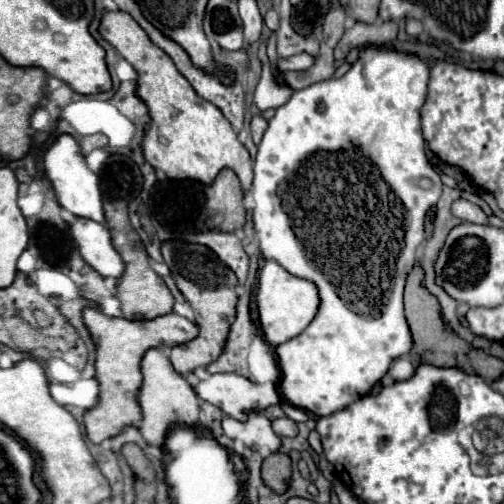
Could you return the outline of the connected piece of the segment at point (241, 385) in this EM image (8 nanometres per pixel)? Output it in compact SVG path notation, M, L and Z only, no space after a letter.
M211 374L195 388L201 400L221 408L235 420L245 422L251 412L263 412L281 402L277 384L255 384L241 374Z

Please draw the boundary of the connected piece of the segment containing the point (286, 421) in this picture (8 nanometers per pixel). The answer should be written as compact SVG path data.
M279 418L279 420L273 420L273 430L275 430L275 434L279 434L281 438L285 438L285 436L295 438L295 436L299 434L297 422L293 422L291 418Z

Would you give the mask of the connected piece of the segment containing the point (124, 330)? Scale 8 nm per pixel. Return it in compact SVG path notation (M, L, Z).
M85 308L83 310L85 326L91 332L91 338L97 346L97 382L101 388L99 402L95 408L87 410L85 414L85 430L93 444L99 444L107 438L113 438L121 434L127 426L141 422L143 412L137 402L139 388L143 384L141 374L141 360L149 348L163 348L167 342L187 344L199 336L199 330L193 322L189 322L183 316L177 316L175 312L169 316L161 316L157 320L141 320L141 322L129 322L125 318L107 318L103 312Z

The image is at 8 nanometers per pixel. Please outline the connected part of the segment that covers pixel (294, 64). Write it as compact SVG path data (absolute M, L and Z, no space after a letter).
M299 54L299 56L293 56L293 58L281 59L277 61L277 69L281 70L305 70L313 64L313 58L311 54Z

